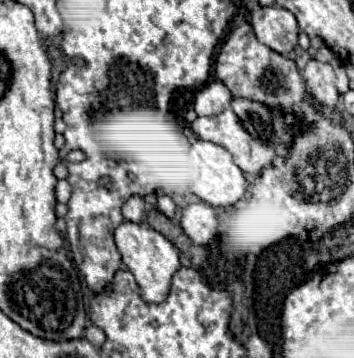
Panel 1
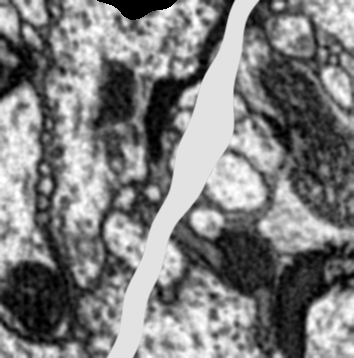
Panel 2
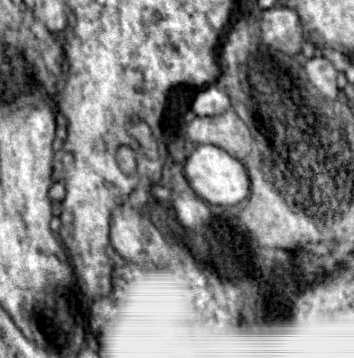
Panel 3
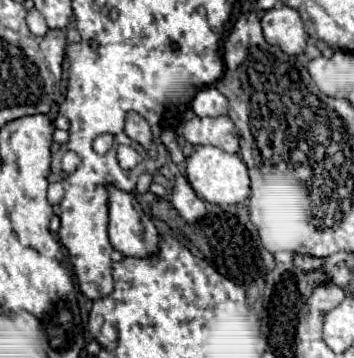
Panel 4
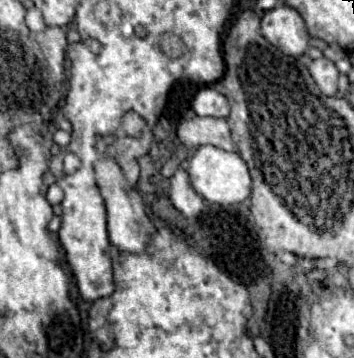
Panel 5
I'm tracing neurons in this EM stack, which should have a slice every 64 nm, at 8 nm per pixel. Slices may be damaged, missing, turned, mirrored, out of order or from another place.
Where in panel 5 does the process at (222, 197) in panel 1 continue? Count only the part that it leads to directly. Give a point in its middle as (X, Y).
(222, 177)

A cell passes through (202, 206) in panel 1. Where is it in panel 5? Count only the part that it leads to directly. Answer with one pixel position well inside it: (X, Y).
(180, 190)

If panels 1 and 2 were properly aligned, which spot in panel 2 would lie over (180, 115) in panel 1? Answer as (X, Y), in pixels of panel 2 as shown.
(164, 109)

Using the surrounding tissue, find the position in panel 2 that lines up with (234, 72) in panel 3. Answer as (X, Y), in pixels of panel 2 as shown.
(248, 78)

